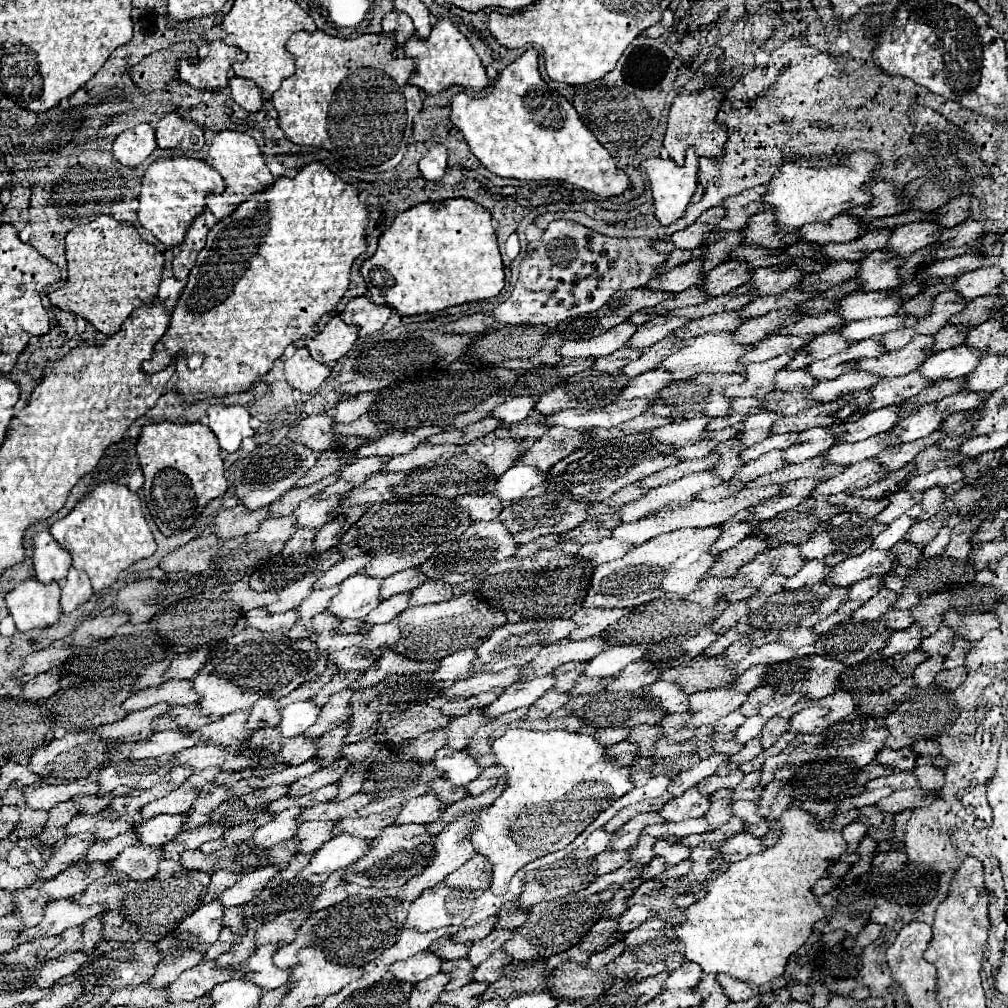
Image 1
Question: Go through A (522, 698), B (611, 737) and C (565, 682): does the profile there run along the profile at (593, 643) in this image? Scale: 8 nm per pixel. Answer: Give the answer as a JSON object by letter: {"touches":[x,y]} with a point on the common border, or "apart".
{"A":{"touches":[535,677]},"B":"apart","C":{"touches":[563,664]}}

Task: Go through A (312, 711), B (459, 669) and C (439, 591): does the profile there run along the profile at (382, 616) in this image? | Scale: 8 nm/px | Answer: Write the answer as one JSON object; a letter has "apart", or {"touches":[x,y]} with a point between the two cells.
{"A":"apart","B":"apart","C":{"touches":[409,599]}}

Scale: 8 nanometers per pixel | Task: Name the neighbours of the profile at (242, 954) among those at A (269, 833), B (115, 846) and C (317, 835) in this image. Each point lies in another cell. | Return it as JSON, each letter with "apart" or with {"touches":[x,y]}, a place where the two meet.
{"A":"apart","B":"apart","C":"apart"}

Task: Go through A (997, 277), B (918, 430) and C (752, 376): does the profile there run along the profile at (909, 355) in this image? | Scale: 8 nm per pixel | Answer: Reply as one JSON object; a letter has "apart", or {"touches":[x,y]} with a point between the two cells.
{"A":"apart","B":"apart","C":"apart"}

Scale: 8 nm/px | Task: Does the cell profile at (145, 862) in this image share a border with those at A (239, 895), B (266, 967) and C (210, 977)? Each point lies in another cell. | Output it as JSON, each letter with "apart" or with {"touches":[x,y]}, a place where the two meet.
{"A":"apart","B":"apart","C":"apart"}

